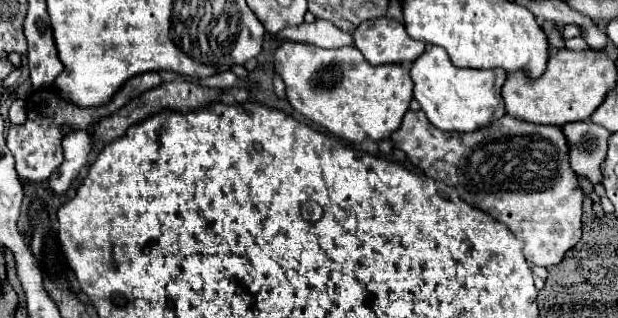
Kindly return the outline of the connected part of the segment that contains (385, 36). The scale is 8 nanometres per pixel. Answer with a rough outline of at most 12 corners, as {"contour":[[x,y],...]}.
{"contour":[[390,17],[360,23],[354,45],[372,65],[406,65],[426,49]]}

